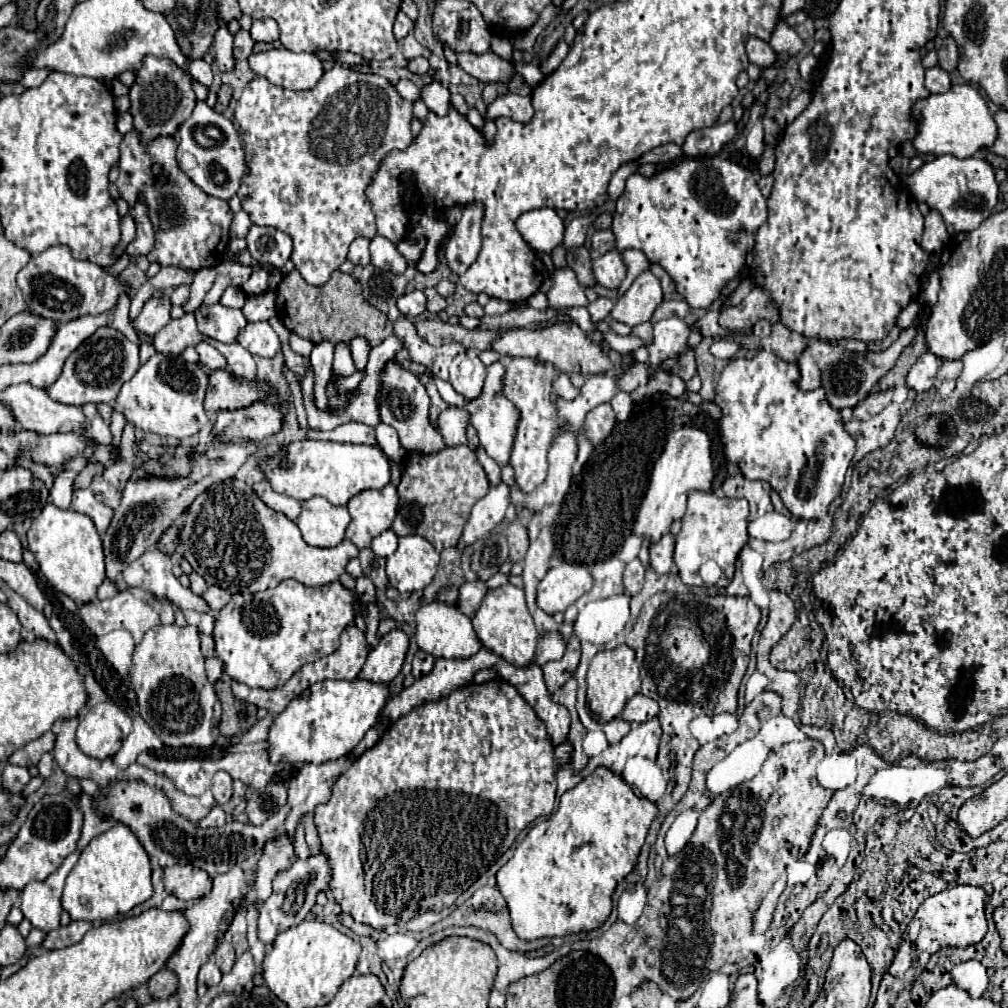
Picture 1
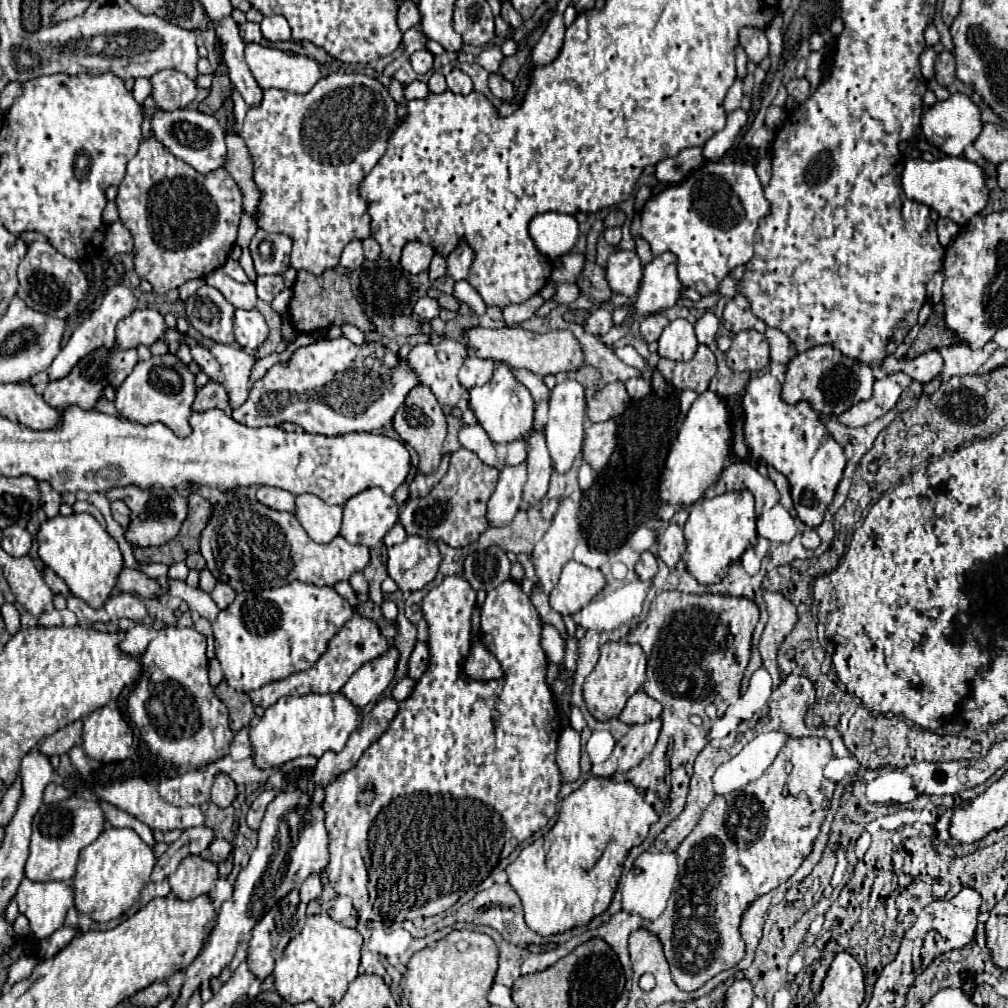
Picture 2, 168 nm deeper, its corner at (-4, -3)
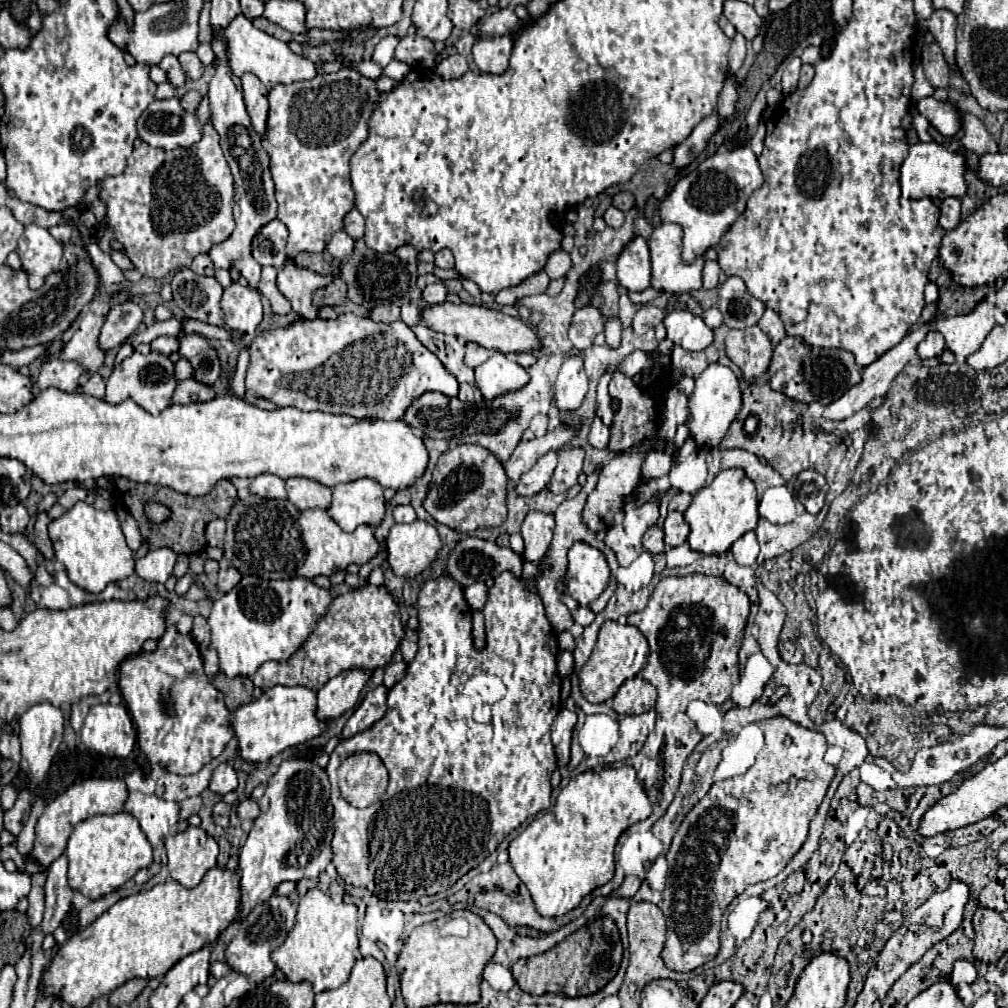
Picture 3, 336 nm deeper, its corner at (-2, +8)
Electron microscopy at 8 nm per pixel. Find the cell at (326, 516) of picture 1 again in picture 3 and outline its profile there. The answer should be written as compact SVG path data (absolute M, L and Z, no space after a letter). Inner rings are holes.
M288 479L286 481L288 501L292 501L300 511L306 509L328 509L332 501L332 489L308 479Z

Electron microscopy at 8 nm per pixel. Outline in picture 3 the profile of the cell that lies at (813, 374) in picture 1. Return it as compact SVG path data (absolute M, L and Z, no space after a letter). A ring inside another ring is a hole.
M784 337L780 345L774 349L772 365L770 365L770 387L788 395L794 401L812 403L818 401L822 405L830 405L840 399L852 385L860 383L862 367L856 365L854 355L844 349L814 349L804 339Z

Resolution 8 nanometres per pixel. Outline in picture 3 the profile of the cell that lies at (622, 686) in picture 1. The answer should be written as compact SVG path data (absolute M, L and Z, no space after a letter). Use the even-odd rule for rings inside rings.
M606 621L600 627L598 643L588 659L588 663L580 669L580 691L590 703L604 703L616 695L620 685L626 679L632 679L648 661L648 641L646 637L632 625L620 625L616 621Z

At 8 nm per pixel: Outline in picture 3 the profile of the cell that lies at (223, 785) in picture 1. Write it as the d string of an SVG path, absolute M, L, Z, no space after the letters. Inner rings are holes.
M220 763L214 769L214 775L210 779L210 789L218 795L226 795L238 787L238 777L236 771L232 769L230 763Z

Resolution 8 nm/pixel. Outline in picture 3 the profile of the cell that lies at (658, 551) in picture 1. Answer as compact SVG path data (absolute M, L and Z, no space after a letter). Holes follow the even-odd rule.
M670 511L664 521L664 545L678 547L688 537L688 525L684 523L684 515L678 511Z

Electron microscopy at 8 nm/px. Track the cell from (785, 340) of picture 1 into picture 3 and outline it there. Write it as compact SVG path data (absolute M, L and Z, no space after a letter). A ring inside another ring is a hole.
M766 309L766 311L764 311L762 319L758 321L758 327L770 337L770 341L772 341L774 347L786 337L786 329L784 329L784 325L782 325L778 313L772 311L772 309Z

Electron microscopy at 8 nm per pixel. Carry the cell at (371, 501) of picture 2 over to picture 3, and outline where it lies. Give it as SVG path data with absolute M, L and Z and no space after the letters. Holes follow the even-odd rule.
M356 479L336 485L328 513L344 531L354 531L358 525L378 527L386 511L382 491L382 485L374 479Z

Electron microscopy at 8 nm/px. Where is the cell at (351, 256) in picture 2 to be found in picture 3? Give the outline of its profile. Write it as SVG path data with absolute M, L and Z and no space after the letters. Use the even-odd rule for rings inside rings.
M340 231L332 237L332 241L328 243L328 251L334 259L342 261L342 259L348 259L352 253L354 253L354 239L346 233L346 231Z

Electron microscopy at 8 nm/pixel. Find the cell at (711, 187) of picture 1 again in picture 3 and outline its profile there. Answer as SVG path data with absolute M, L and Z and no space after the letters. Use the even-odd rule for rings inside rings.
M750 147L725 150L719 148L714 155L706 157L694 171L682 177L672 191L660 203L662 223L678 223L684 231L684 263L694 263L708 249L714 249L730 227L744 213L748 197L760 189L764 177L758 167L758 159Z

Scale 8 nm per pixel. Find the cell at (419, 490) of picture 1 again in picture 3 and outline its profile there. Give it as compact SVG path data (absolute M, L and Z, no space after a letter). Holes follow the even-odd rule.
M458 445L444 451L434 467L434 477L422 507L438 523L458 533L502 525L506 519L506 477L502 463L480 445Z

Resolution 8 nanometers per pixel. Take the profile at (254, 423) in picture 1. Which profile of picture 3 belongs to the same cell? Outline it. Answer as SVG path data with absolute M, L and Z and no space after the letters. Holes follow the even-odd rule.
M342 313L334 321L296 321L288 329L266 331L250 345L252 363L246 373L246 399L268 399L278 407L296 407L300 411L322 411L332 415L350 415L366 419L394 421L404 415L408 405L424 391L438 391L446 397L458 395L458 381L440 365L438 357L424 349L412 329L402 323L376 323L368 317Z

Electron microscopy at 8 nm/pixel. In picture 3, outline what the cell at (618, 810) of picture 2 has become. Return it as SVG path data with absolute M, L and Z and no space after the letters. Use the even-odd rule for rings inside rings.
M632 767L584 771L572 777L560 791L552 811L532 821L516 839L510 841L508 847L514 873L528 887L536 911L544 917L562 917L576 909L580 901L596 887L606 885L614 877L614 847L618 837L630 827L630 819L646 819L650 813L652 805L646 791L636 781L636 771Z

